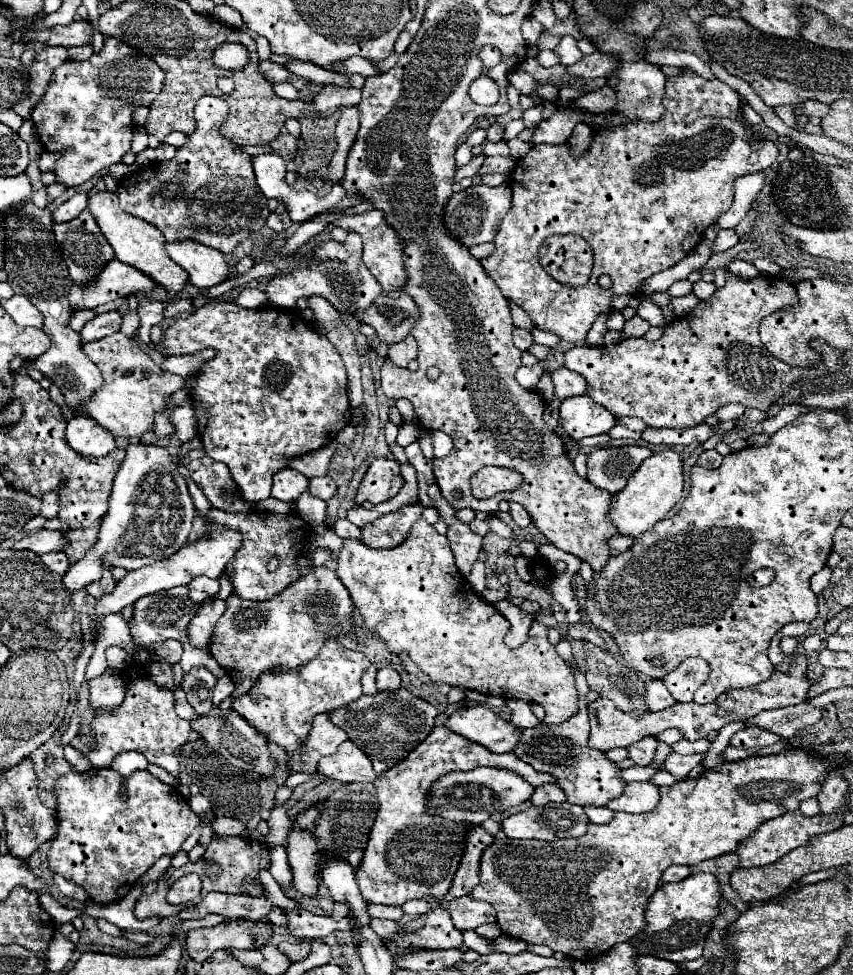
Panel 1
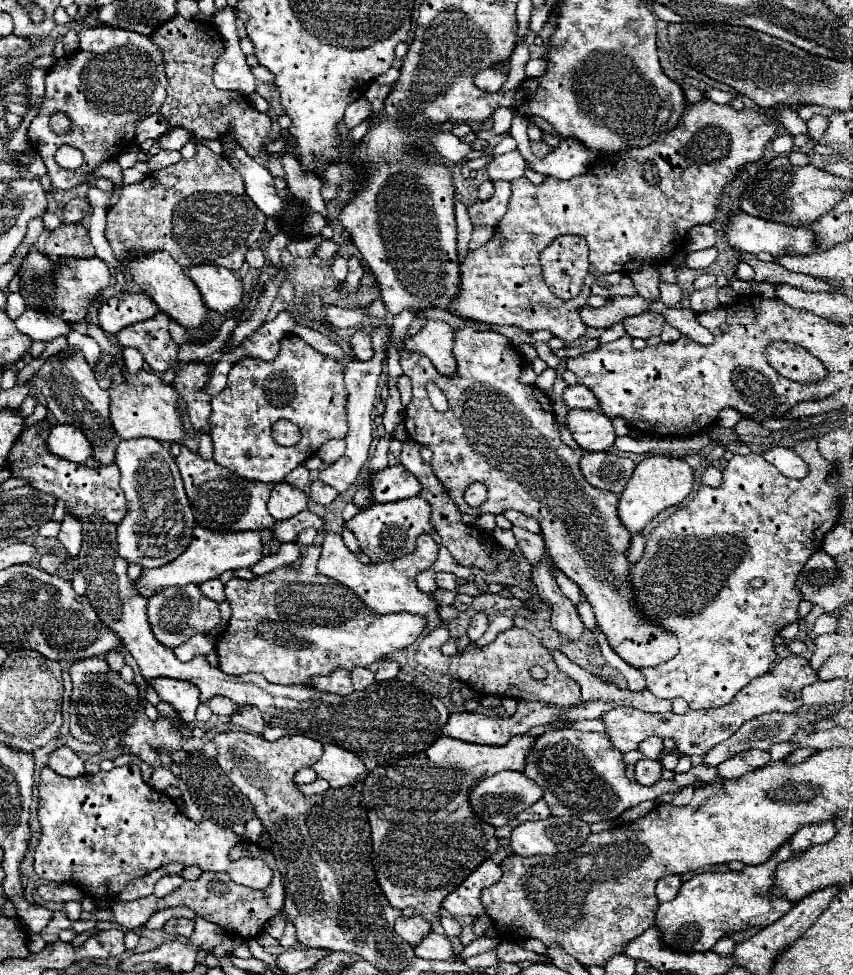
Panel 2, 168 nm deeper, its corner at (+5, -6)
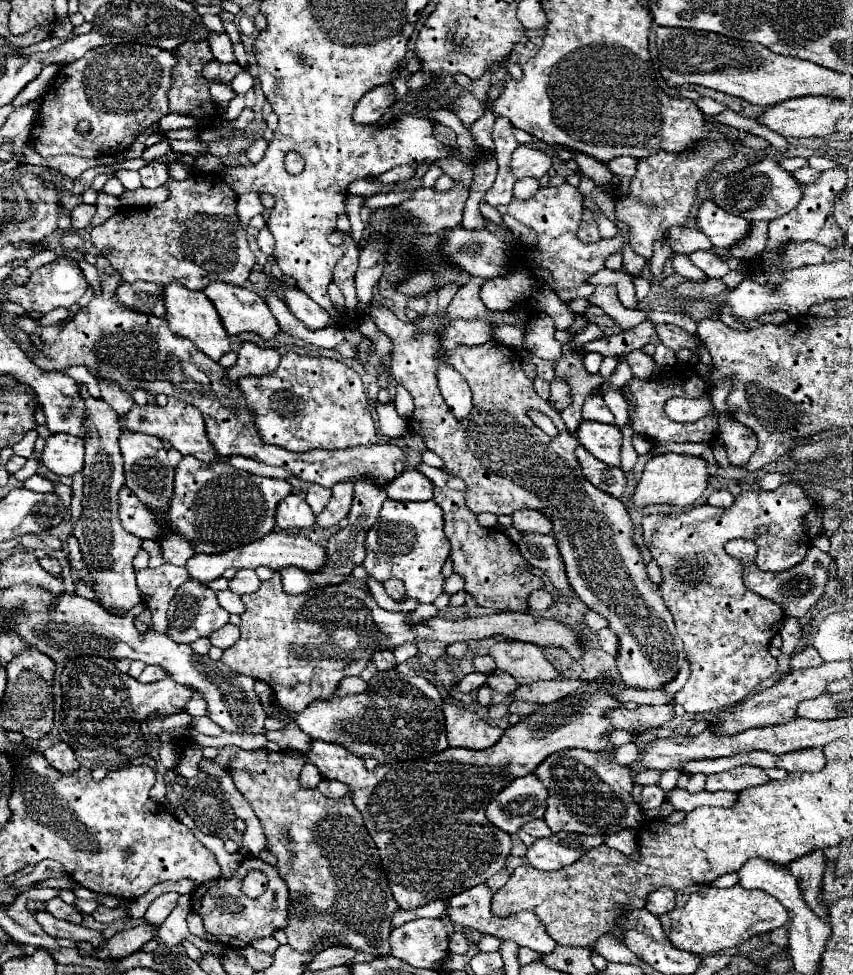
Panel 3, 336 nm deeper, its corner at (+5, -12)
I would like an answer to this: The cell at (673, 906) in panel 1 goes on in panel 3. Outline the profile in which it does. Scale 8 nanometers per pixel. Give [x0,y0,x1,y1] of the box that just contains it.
[660,883,788,955]

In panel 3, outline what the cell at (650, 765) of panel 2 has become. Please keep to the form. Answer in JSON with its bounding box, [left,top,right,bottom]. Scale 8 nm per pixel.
[640,785,664,811]

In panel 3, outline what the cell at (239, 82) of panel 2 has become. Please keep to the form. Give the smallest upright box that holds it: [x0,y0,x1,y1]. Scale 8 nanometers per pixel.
[210,81,236,103]

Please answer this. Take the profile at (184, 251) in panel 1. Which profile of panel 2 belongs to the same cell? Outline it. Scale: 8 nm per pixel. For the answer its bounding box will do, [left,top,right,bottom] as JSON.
[184,265,244,313]

